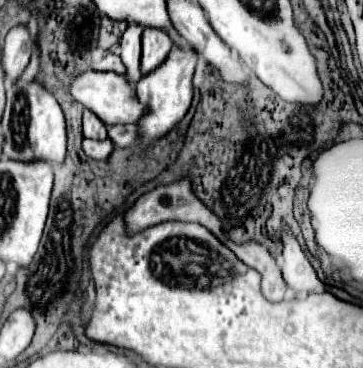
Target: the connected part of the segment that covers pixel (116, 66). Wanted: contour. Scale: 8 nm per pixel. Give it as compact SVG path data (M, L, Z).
M108 52L102 60L92 62L92 70L110 70L110 72L116 72L116 74L124 74L124 64L120 62L118 54Z

